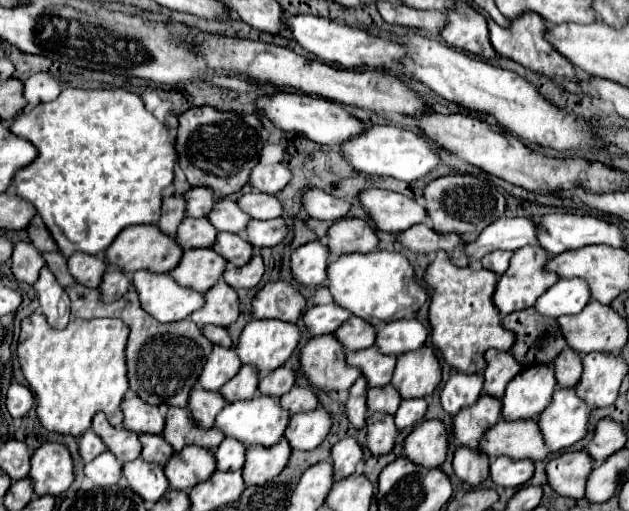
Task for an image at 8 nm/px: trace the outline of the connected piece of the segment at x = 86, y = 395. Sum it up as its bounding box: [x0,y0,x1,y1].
[16,313,128,437]

